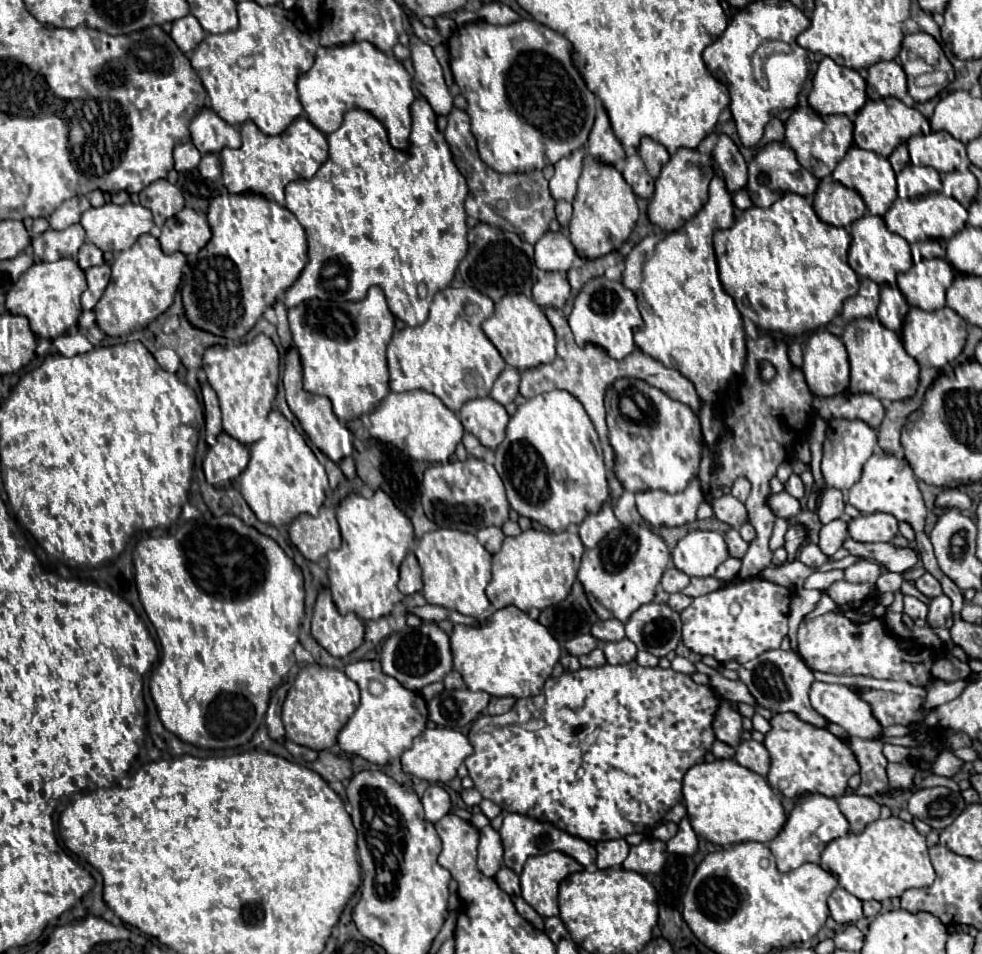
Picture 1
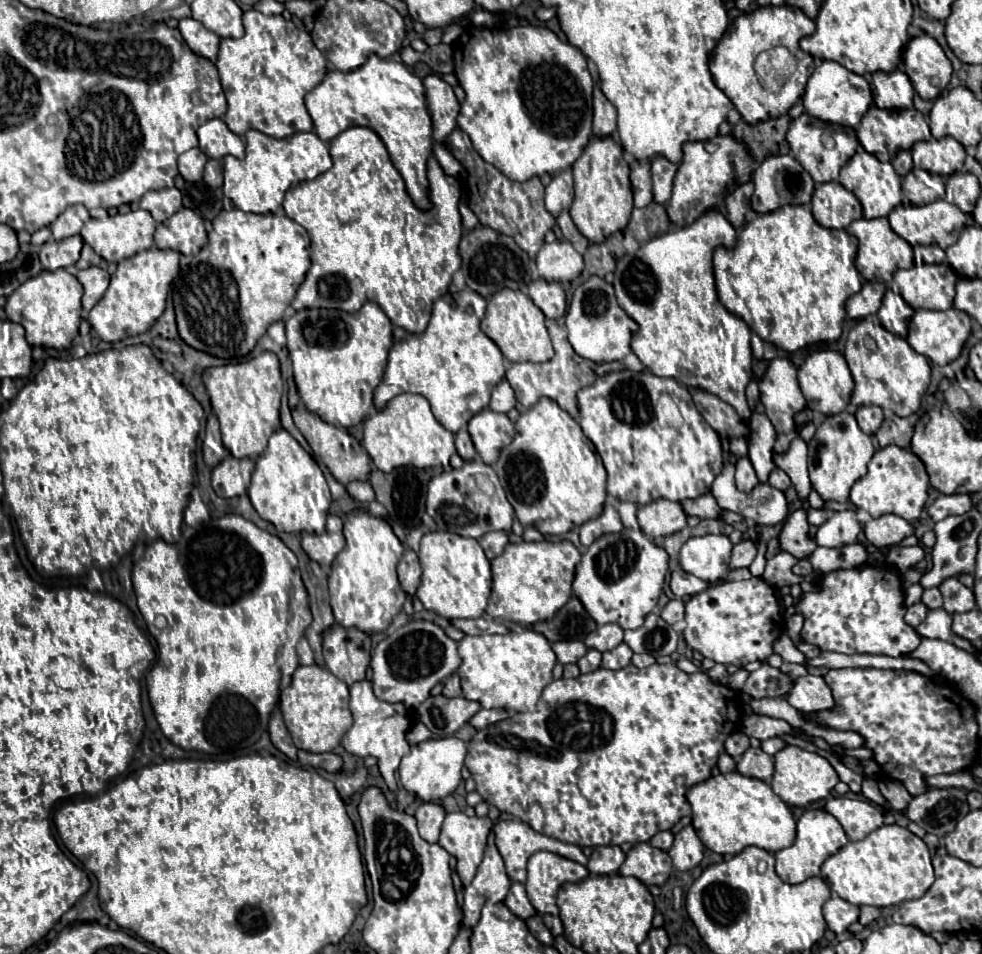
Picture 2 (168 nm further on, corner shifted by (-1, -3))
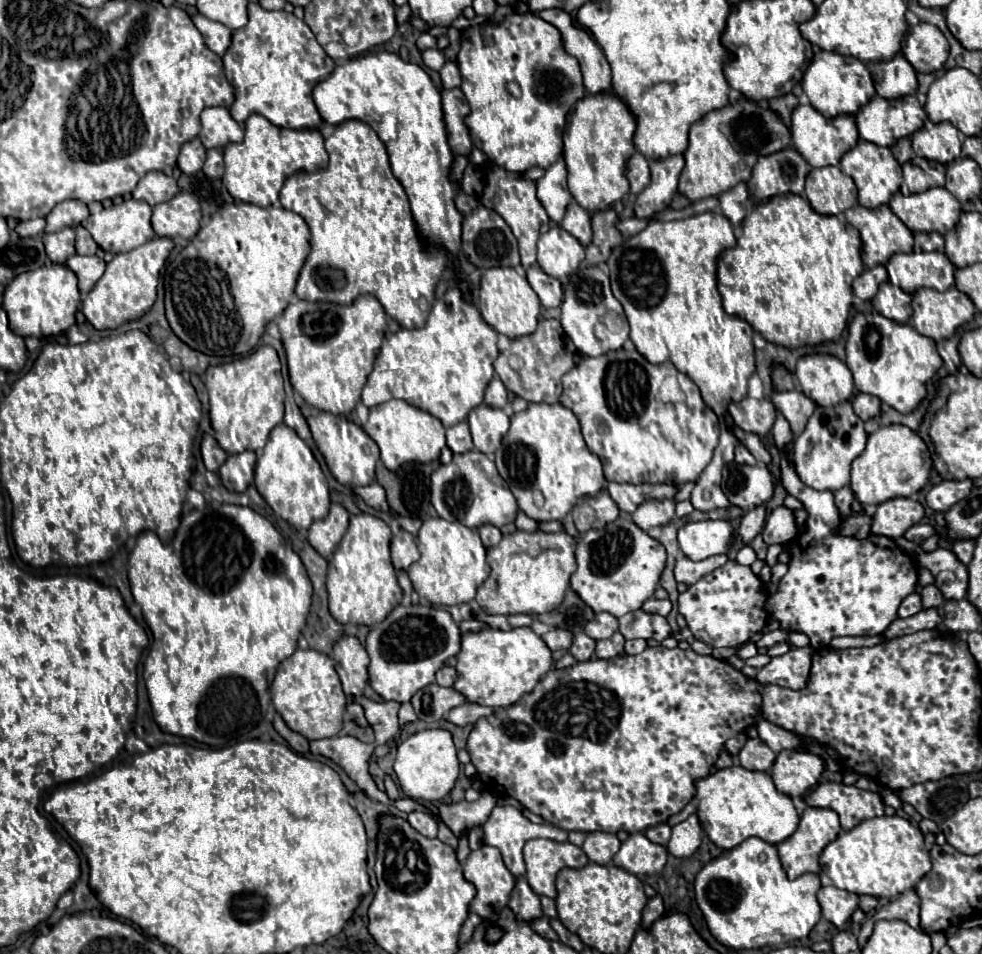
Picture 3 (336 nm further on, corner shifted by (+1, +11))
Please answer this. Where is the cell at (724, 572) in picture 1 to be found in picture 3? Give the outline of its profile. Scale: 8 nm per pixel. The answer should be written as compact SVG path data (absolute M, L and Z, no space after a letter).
M757 507L757 509L751 509L745 513L745 517L741 519L741 525L739 525L739 537L745 545L749 545L763 529L765 525L765 507Z

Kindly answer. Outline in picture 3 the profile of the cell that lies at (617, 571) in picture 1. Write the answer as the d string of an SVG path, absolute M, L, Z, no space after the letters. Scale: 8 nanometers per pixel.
M621 513L615 523L609 523L603 529L591 529L579 539L577 571L571 575L571 589L595 613L607 611L621 617L641 609L641 605L653 597L665 569L665 559L665 547L637 527L629 515Z

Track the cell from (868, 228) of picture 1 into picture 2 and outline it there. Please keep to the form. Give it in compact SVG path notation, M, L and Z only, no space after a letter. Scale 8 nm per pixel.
M887 217L879 219L857 219L847 227L851 235L859 239L859 251L857 251L857 271L865 281L881 281L881 283L891 283L895 269L909 269L913 265L913 249L911 245L895 235L891 231L891 225Z

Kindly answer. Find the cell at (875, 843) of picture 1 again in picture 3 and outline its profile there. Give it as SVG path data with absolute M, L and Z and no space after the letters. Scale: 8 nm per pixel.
M899 815L867 819L851 831L841 831L837 839L823 849L819 863L835 887L873 897L895 897L905 893L931 871L931 857L925 849L921 829Z

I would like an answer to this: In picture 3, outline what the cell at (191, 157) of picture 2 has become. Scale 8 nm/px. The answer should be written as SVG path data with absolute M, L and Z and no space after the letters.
M199 137L187 141L181 145L181 151L179 151L179 159L177 159L177 165L183 173L197 173L205 163L205 147L203 143L199 141Z

